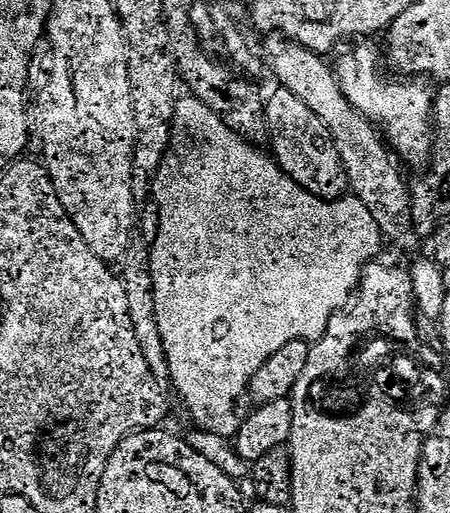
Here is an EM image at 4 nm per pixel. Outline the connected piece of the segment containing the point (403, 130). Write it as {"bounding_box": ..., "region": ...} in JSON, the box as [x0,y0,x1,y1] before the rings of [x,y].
{"bounding_box":[335,44,434,167],"region":[[[369,44],[354,45],[357,47],[350,54],[343,55],[335,62],[337,79],[347,100],[351,100],[355,109],[380,129],[393,153],[406,167],[428,167],[429,157],[433,155],[434,83],[420,76],[390,76],[383,69],[382,51],[378,47],[376,50],[373,46],[365,45]]]}

